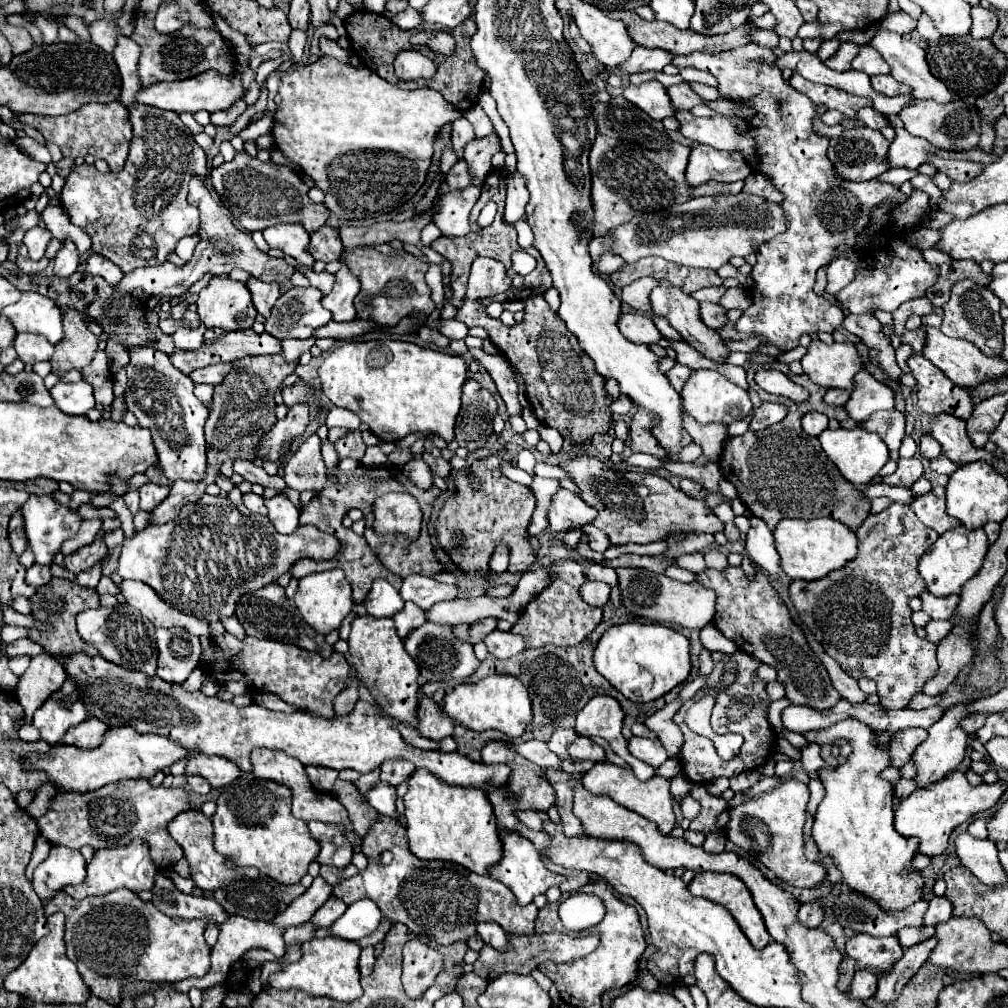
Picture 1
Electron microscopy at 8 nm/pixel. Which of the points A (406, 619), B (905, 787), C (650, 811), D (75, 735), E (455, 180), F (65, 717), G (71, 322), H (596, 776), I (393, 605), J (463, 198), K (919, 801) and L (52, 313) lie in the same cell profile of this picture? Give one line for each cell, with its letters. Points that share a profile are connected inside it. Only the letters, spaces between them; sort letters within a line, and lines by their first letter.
A
B
C H
D
E
F
G
I
J
K
L

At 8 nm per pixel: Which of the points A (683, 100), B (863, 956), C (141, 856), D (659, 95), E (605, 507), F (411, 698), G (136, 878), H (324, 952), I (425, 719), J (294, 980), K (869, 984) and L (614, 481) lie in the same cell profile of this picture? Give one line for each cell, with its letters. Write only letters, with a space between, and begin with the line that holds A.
A
B
C G
D
E L
F
H J
I
K

